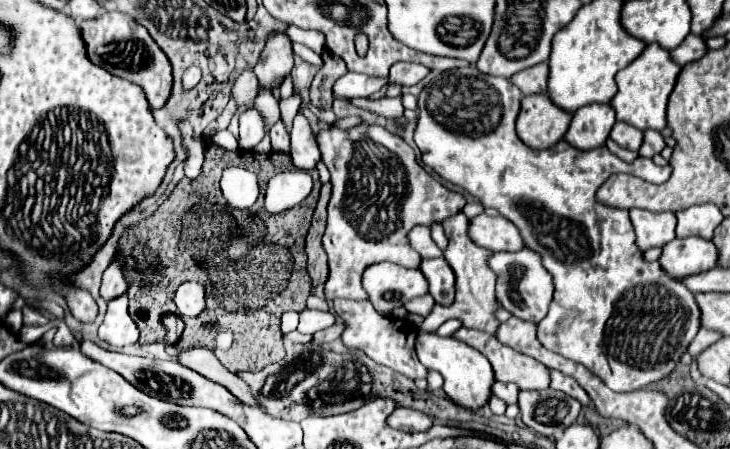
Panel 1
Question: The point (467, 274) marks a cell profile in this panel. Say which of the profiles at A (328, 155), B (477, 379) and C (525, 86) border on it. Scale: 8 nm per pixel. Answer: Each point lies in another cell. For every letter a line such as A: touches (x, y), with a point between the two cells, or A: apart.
A: touches (452, 215)
B: touches (426, 332)
C: apart

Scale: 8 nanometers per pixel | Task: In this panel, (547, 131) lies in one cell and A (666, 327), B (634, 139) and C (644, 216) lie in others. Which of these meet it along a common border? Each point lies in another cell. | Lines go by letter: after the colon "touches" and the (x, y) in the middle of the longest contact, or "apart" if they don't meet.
A: touches (520, 136)
B: apart
C: apart

